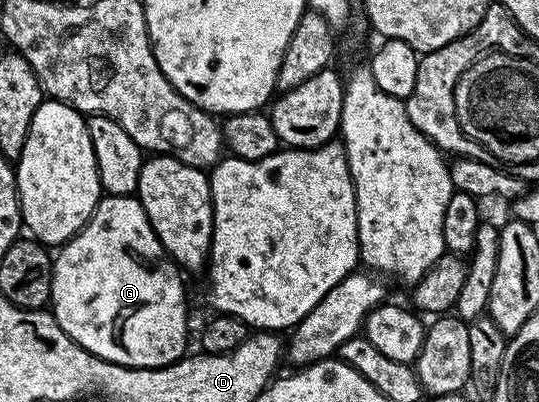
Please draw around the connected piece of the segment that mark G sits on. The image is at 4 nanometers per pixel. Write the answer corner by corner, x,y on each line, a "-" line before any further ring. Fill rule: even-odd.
104,196
96,203
96,210
86,225
78,231
70,241
59,247
52,264
52,297
50,299
50,313
56,323
66,332
66,336
73,338
81,350
90,352
107,362
119,366
130,366
133,370
157,370
159,366
170,366
185,357
188,346
188,302
184,299
184,282
182,271
175,262
169,258
160,242
160,237
154,232
146,212
142,208
140,199
135,196
123,198
122,196

